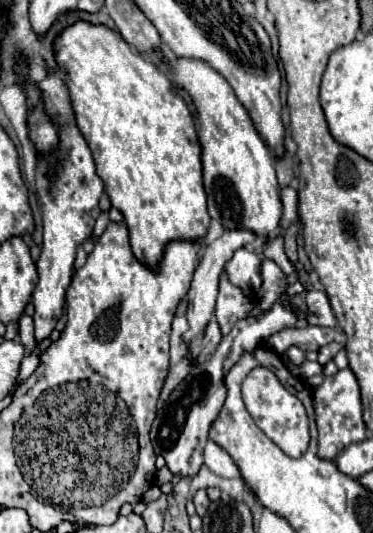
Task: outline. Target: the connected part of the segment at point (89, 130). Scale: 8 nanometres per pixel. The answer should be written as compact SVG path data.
M75 22L55 42L57 64L65 74L71 106L77 126L91 148L97 174L105 182L105 190L111 198L111 206L123 214L129 228L131 250L135 258L157 268L165 246L173 240L201 242L209 230L207 198L201 180L201 144L195 136L195 122L185 100L175 92L171 80L157 70L157 66L141 54L133 54L131 46L119 36L119 32L107 26L93 26L89 22Z

